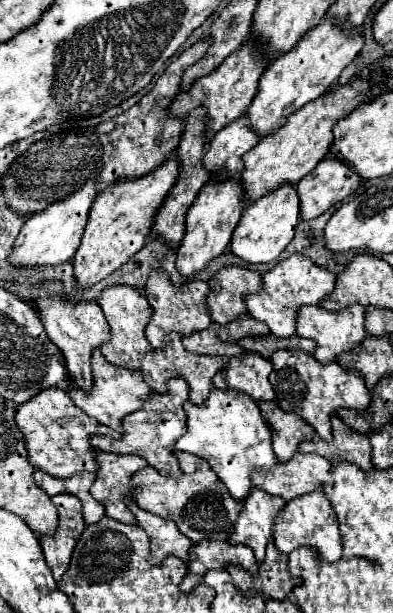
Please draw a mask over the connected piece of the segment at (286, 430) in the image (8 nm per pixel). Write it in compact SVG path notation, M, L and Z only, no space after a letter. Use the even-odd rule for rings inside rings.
M260 403L260 409L266 409L266 419L272 429L272 447L280 463L290 461L302 441L312 441L314 429L298 419L296 413L286 413L276 403Z

